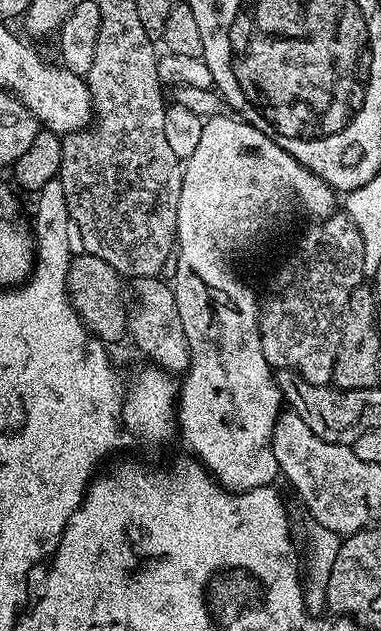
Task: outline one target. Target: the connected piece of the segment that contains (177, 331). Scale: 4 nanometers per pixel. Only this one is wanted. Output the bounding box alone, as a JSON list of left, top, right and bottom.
[128,276,189,374]

